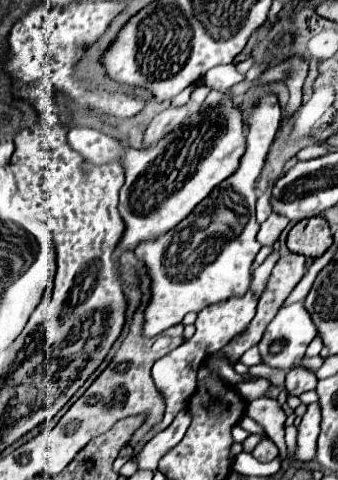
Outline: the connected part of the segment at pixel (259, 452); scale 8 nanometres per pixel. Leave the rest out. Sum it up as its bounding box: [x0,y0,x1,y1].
[253,435,279,463]

